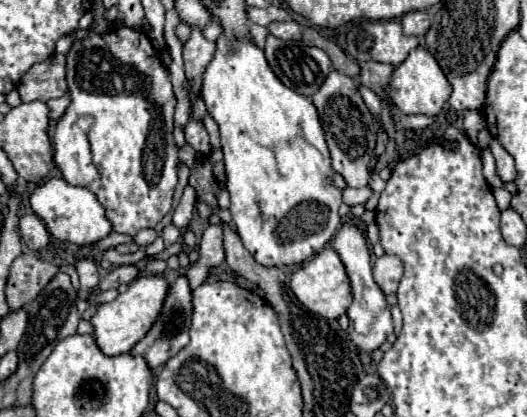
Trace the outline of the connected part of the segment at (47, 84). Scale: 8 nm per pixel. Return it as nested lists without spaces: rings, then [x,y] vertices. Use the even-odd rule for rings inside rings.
[[[54,53],[46,61],[32,65],[18,83],[18,93],[22,101],[48,101],[54,97],[62,97],[66,93],[64,81],[64,55]]]

